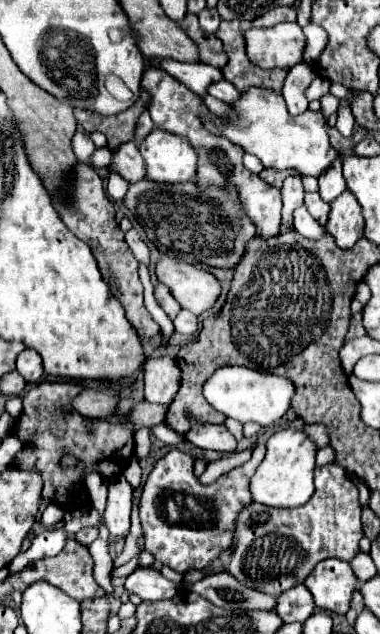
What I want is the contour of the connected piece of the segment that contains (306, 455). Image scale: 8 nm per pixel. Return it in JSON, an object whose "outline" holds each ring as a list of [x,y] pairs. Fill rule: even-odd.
{"outline":[[[280,429],[268,439],[268,451],[260,467],[256,469],[250,491],[256,503],[268,507],[300,507],[314,493],[314,469],[316,469],[316,443],[308,439],[302,429]]]}

